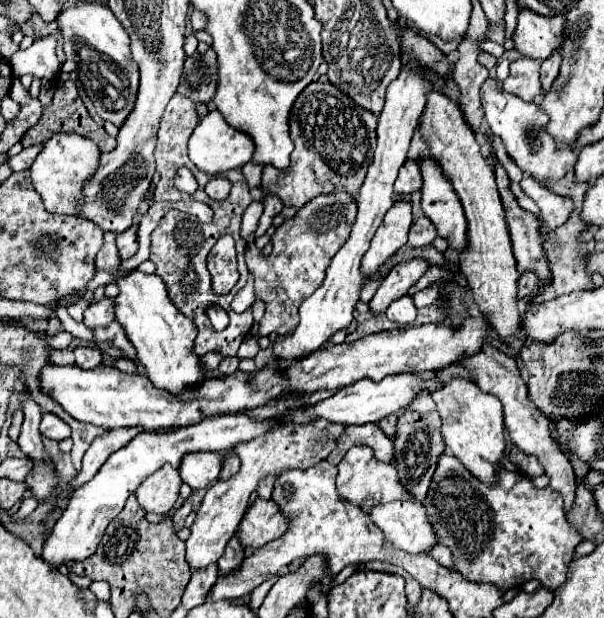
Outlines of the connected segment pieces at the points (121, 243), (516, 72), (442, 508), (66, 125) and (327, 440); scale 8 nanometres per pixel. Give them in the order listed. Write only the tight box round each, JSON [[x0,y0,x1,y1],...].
[[117,223,137,259],[503,57,543,101],[425,453,581,593],[21,81,115,151],[185,419,343,569]]

